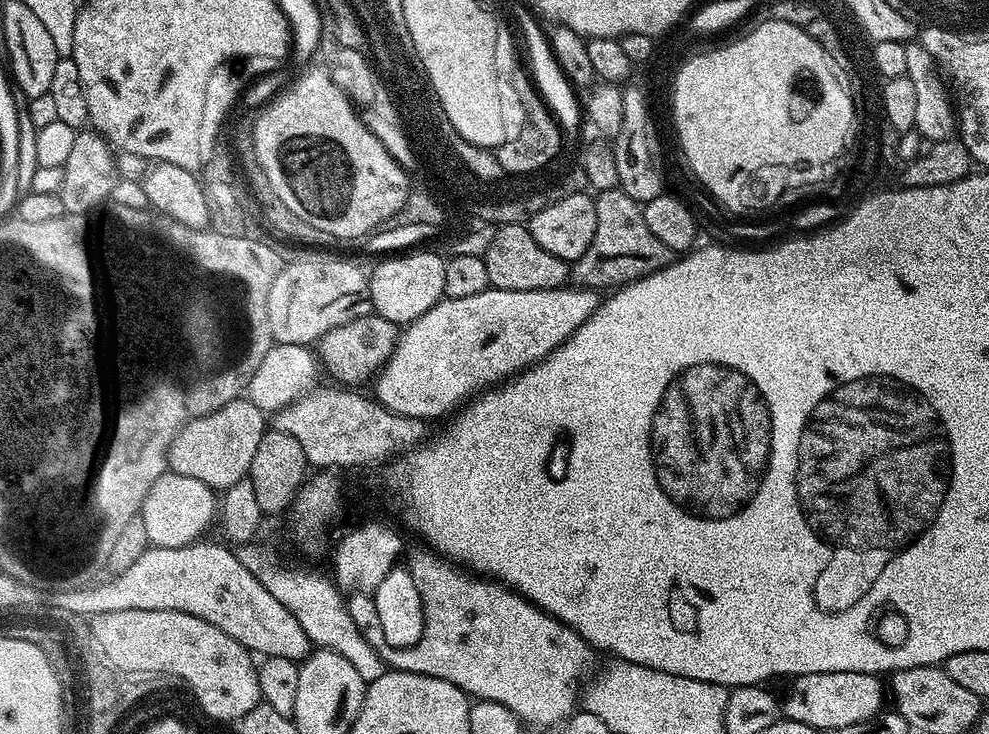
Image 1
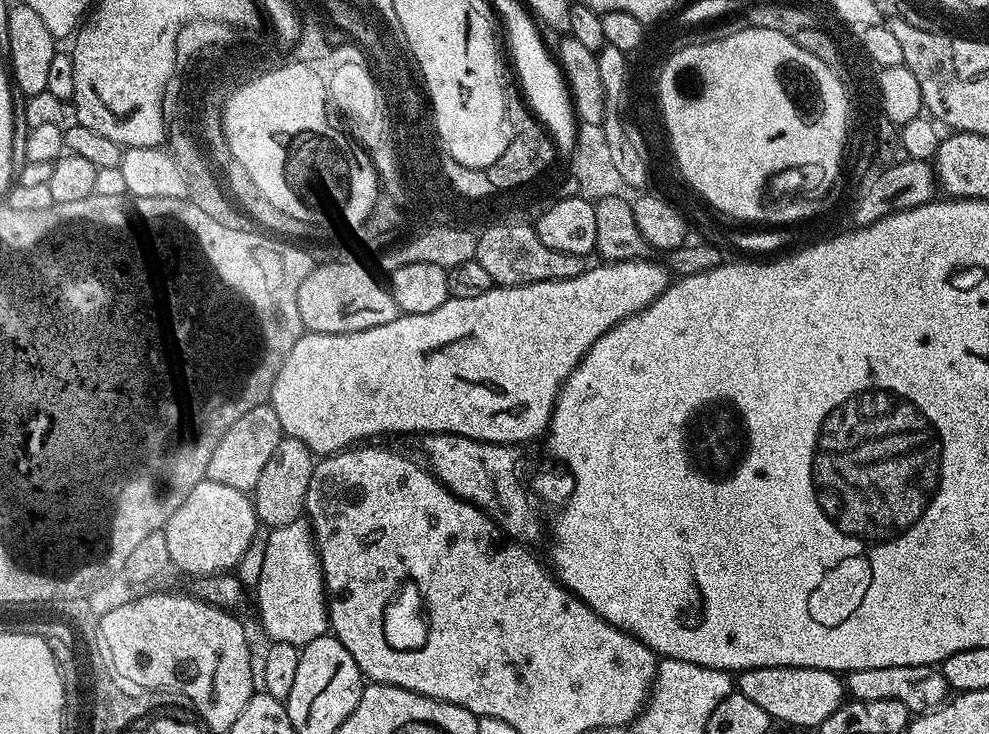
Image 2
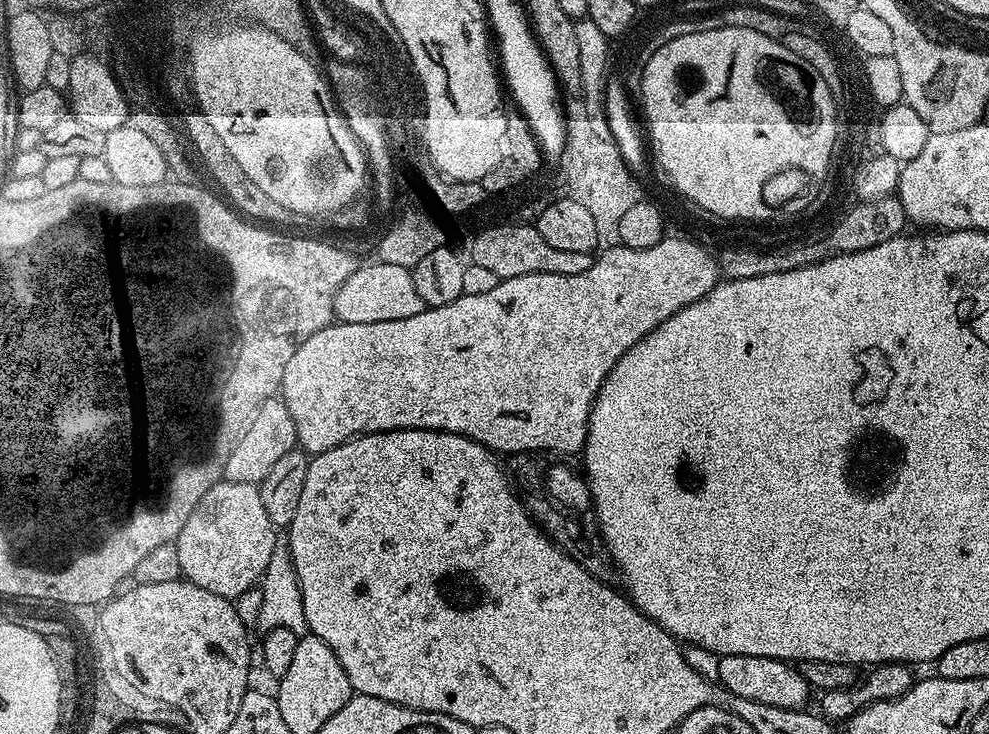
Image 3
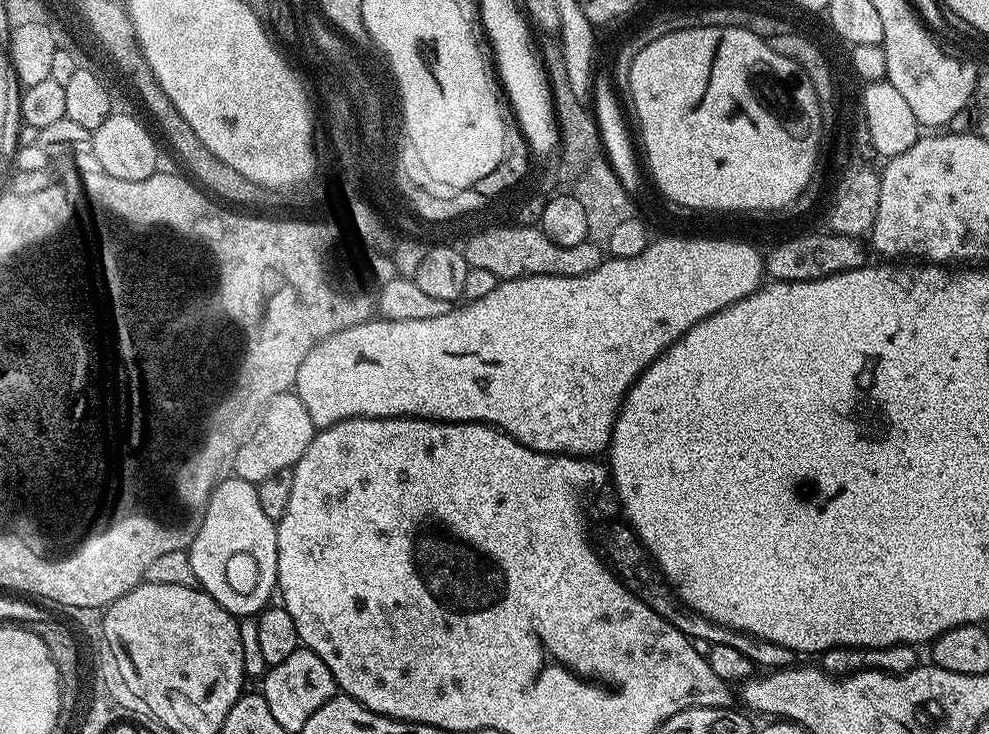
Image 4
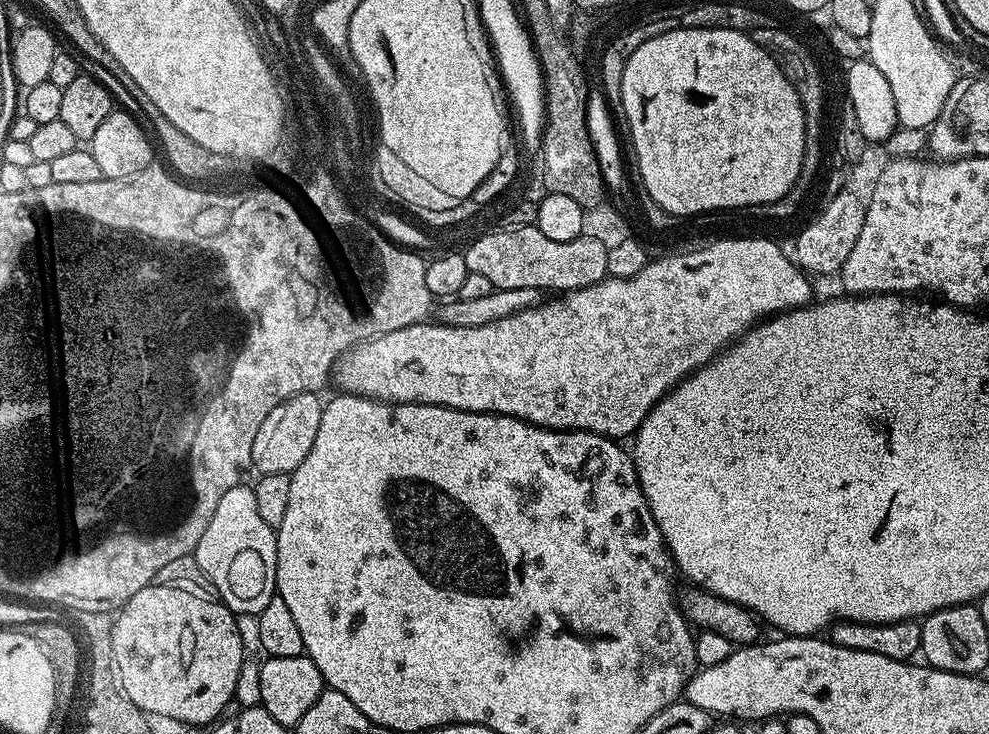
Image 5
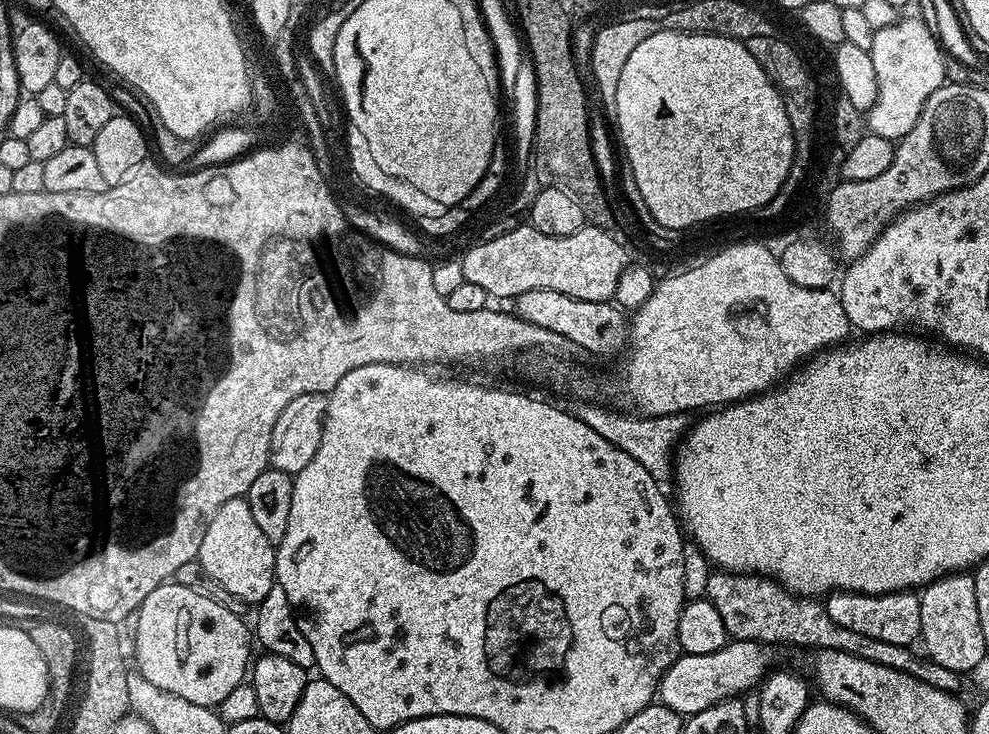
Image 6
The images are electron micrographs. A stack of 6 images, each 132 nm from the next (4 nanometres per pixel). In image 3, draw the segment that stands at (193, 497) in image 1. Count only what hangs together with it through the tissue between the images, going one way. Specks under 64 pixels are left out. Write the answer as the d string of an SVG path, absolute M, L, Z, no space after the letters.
M223 479L202 496L194 514L186 520L174 543L178 550L181 575L204 590L235 600L244 591L255 587L263 577L270 556L278 546L276 525L263 509L259 487L252 483L230 482Z

